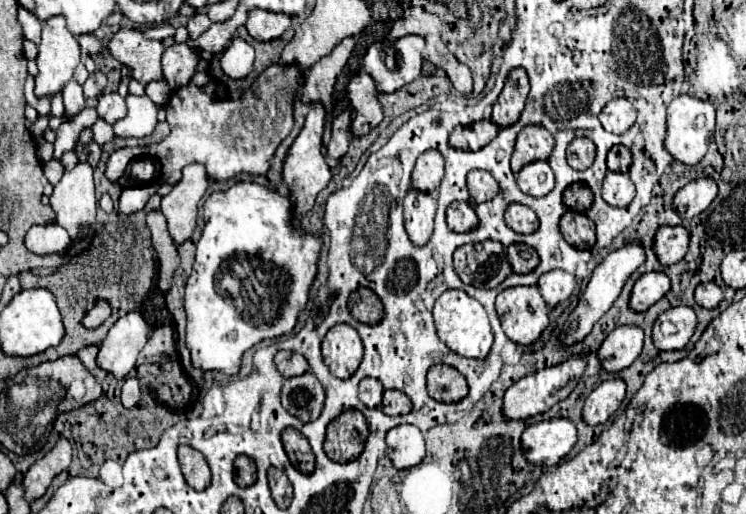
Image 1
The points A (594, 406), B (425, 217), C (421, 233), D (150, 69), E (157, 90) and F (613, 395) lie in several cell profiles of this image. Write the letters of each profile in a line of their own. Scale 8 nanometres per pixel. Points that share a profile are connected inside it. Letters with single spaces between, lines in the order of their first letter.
A F
B C
D
E

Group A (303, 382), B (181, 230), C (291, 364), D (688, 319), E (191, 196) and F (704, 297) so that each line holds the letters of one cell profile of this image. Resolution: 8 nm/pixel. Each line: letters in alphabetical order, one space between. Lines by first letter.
A
B E
C
D
F

